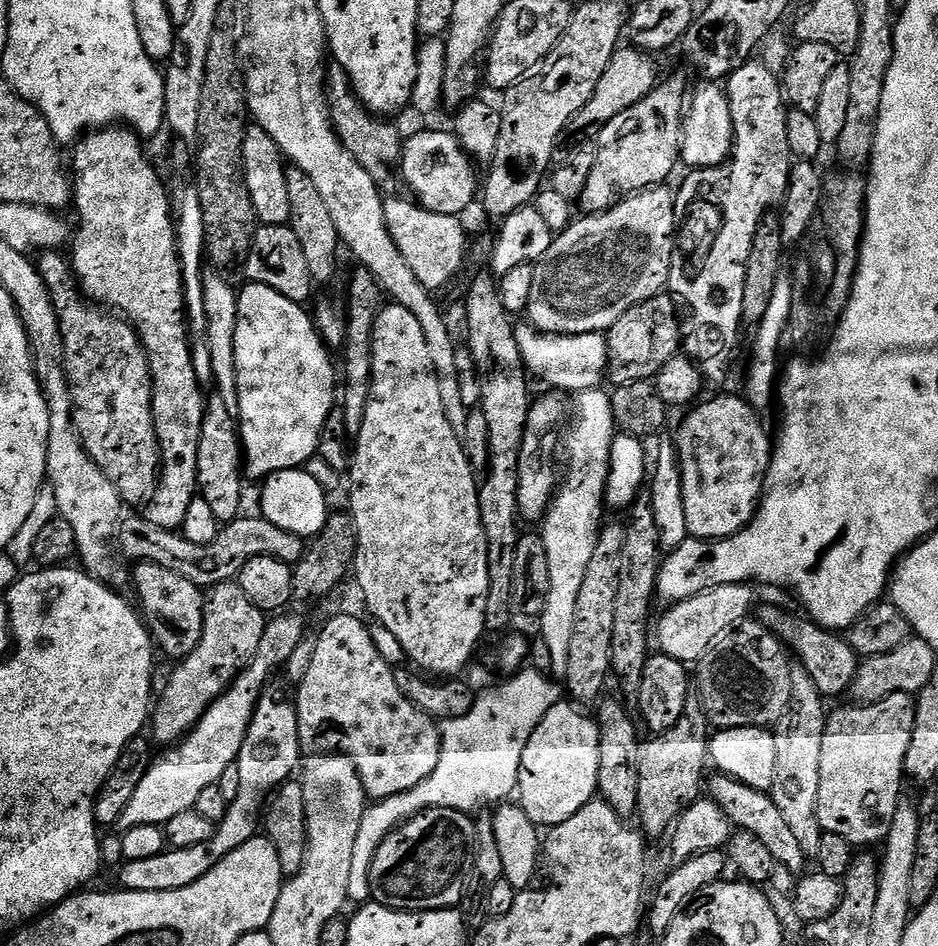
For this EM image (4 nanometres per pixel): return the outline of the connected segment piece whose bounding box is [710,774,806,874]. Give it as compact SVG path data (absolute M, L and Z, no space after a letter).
M716 774L713 777L710 798L724 811L728 821L739 831L747 832L755 843L757 840L773 856L772 860L775 863L786 866L787 870L795 874L803 873L804 863L806 863L804 851L798 846L796 837L782 819L782 814L778 814L778 806L774 806L771 795L768 792L754 790L732 776Z

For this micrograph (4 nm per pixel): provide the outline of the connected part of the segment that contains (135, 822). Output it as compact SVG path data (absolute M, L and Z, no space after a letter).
M288 614L273 615L265 623L262 642L258 642L258 654L254 654L240 677L208 707L206 714L202 714L191 732L179 744L161 751L164 753L161 756L159 753L153 759L152 765L146 770L146 778L142 778L138 790L134 790L126 810L122 810L119 822L121 829L161 827L177 814L193 811L198 802L198 794L202 794L206 786L219 784L222 774L226 774L226 770L235 765L260 695L269 687L271 680L268 679L272 672L279 673L285 667L306 633L302 617L284 615Z

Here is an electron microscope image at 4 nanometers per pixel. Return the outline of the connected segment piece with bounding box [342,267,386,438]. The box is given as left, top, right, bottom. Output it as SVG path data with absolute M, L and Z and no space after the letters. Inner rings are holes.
M357 267L355 271L356 273L348 280L348 300L346 299L348 338L342 349L342 355L344 355L342 407L346 414L346 430L349 437L352 438L360 433L362 422L366 418L366 406L372 385L372 327L378 318L380 309L386 303L384 290L374 278L374 274L370 274L370 270L362 267Z

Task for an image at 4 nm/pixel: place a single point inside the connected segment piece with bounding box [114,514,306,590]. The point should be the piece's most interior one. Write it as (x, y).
(219, 562)

